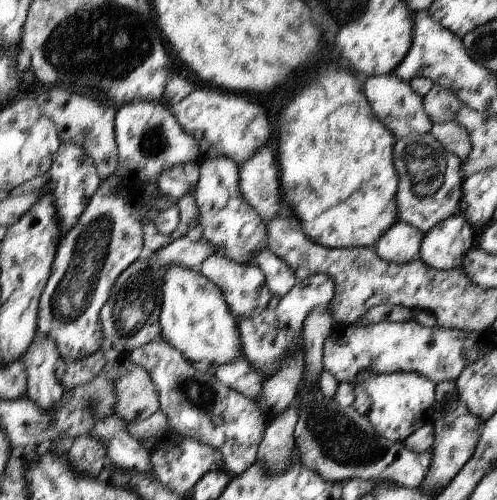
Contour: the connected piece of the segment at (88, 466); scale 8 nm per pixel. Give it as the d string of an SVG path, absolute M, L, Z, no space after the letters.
M80 435L74 440L67 457L74 468L84 468L84 472L92 472L94 478L98 477L108 461L104 442L88 435Z

